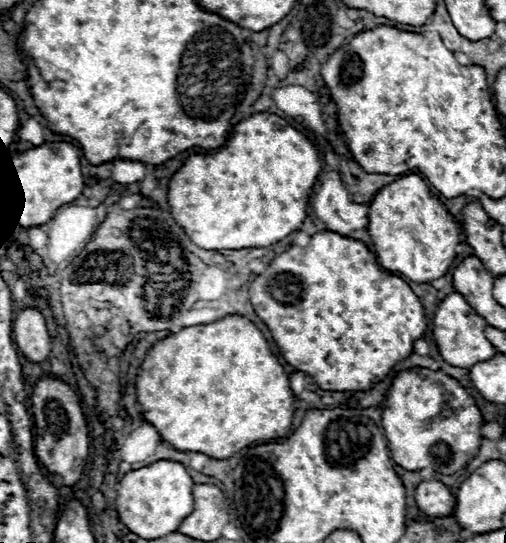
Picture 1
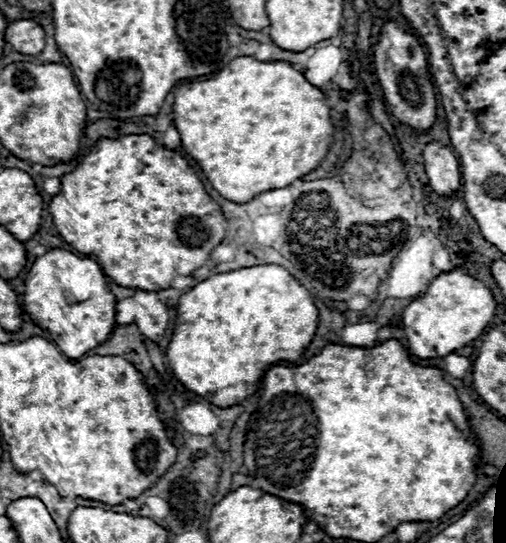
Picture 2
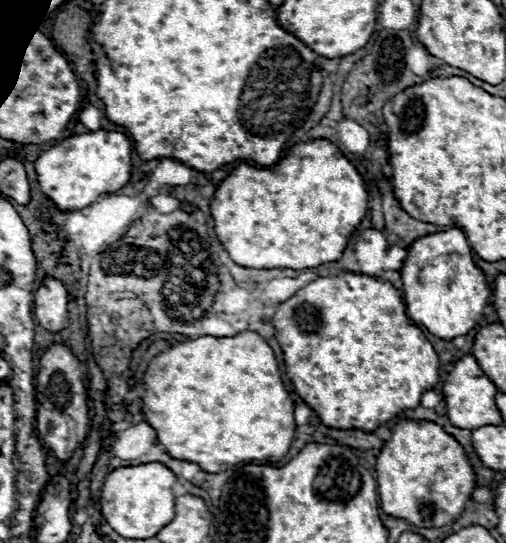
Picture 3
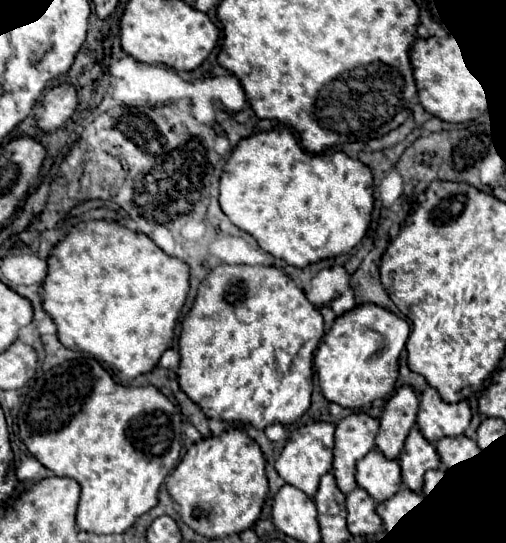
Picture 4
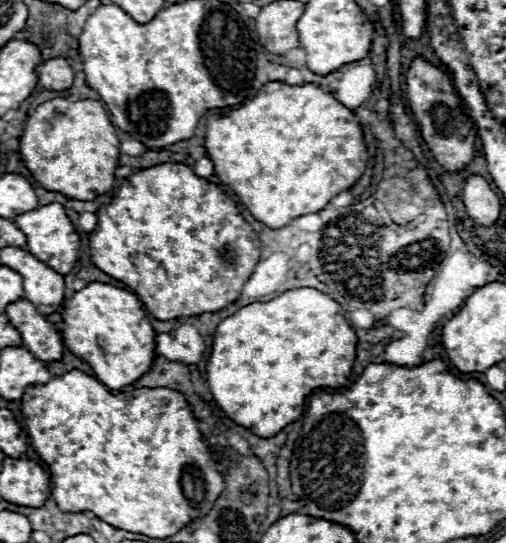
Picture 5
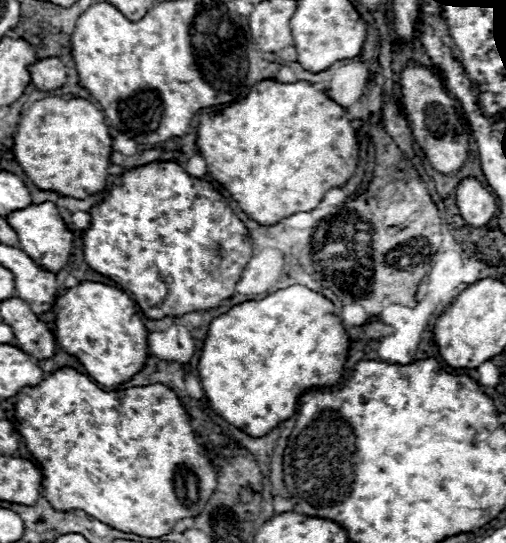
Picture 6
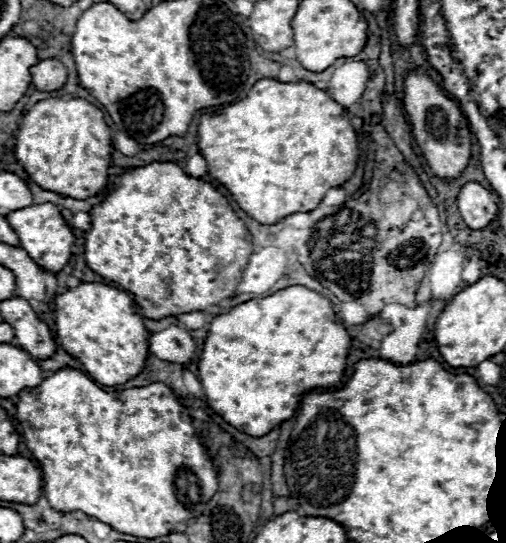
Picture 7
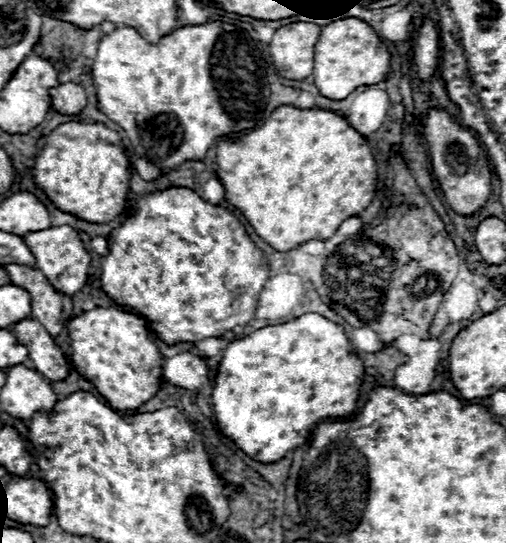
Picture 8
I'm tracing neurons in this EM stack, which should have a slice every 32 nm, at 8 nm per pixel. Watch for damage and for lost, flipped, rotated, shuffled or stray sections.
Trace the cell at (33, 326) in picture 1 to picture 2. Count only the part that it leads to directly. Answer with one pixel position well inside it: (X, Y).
(442, 166)

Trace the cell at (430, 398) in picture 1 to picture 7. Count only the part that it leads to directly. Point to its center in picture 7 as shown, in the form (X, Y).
(65, 145)

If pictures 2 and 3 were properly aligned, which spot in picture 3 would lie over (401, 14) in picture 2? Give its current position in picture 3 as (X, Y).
(47, 469)

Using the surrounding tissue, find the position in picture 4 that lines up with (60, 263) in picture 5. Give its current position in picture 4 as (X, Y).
(325, 434)

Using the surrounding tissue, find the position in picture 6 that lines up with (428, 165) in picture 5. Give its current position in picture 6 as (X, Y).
(420, 163)

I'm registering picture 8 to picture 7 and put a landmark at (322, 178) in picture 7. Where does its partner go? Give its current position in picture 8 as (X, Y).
(339, 207)

